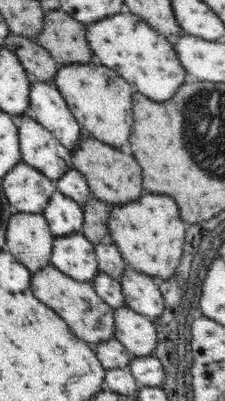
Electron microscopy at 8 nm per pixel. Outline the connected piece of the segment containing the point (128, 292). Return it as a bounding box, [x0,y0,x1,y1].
[118,268,163,319]

